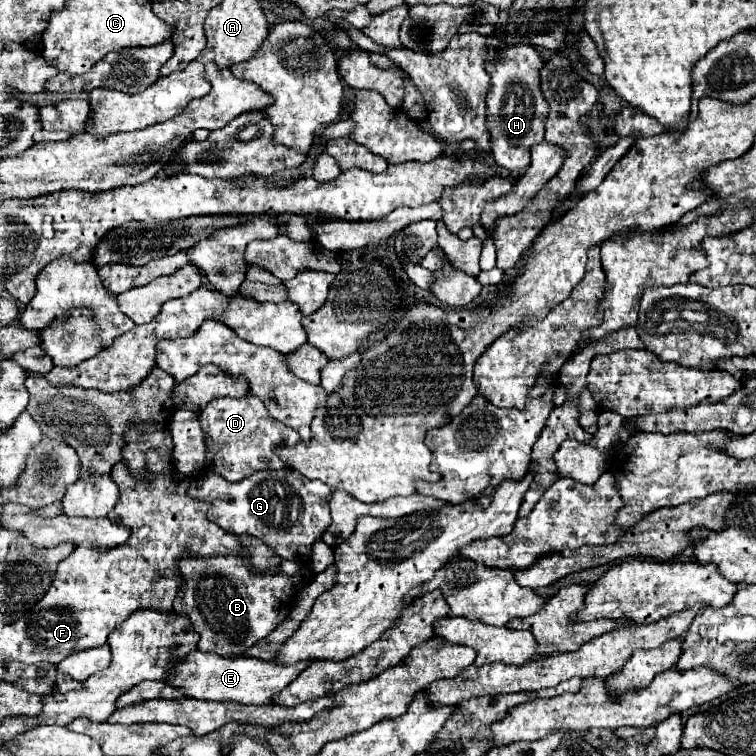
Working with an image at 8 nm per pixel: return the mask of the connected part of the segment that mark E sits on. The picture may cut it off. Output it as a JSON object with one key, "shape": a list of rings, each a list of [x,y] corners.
{"shape":[[[191,652],[179,668],[175,668],[175,680],[171,680],[171,688],[179,688],[189,698],[199,700],[233,700],[239,704],[271,704],[273,696],[277,696],[285,686],[289,686],[303,670],[305,662],[297,662],[293,666],[273,664],[259,658],[223,658],[211,656],[205,652]]]}

